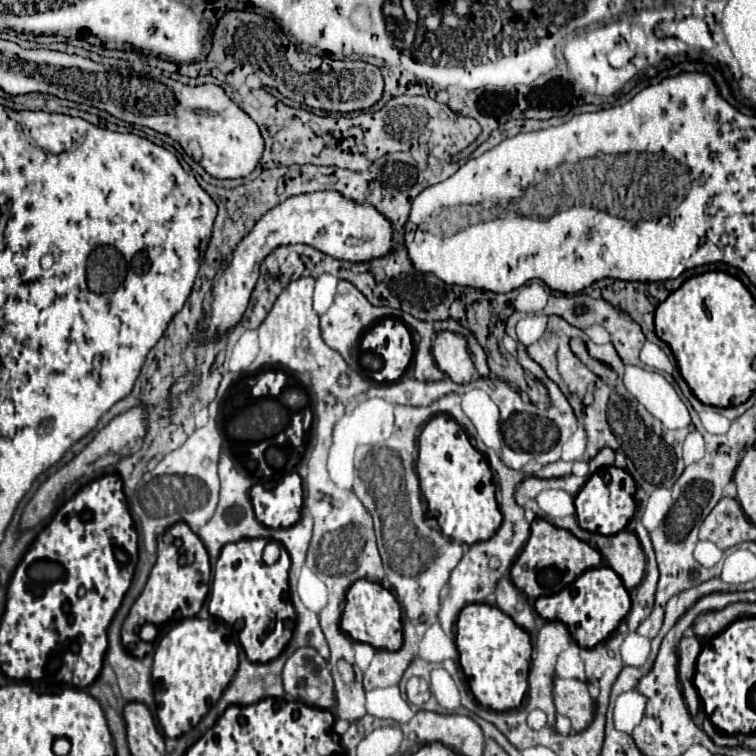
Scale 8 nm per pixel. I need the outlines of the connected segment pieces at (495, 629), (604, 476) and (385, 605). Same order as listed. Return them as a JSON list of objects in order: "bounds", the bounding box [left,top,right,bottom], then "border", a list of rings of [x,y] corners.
[{"bounds":[456,604,532,712],"border":[[[468,604],[460,612],[456,630],[460,666],[470,678],[470,688],[476,700],[496,712],[518,708],[528,690],[528,672],[532,660],[530,634],[508,614],[490,604]]]},{"bounds":[576,466,636,536],"border":[[[608,466],[598,470],[588,478],[584,488],[576,496],[576,518],[580,522],[580,528],[588,532],[598,532],[604,536],[612,536],[628,526],[632,516],[636,514],[636,484],[634,478],[616,466]]]},{"bounds":[340,580,404,650],"border":[[[358,580],[350,586],[346,594],[346,606],[340,626],[354,642],[364,642],[378,650],[400,650],[400,646],[404,644],[400,604],[396,596],[378,582]]]}]

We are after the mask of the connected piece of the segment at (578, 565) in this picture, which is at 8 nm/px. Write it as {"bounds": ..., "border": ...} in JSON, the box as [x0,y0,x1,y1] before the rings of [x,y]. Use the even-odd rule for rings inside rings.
{"bounds":[510,518,602,600],"border":[[[536,518],[532,522],[532,534],[530,540],[526,542],[524,550],[520,552],[518,560],[514,562],[510,576],[512,582],[532,600],[536,600],[538,596],[548,596],[548,594],[556,594],[560,590],[564,590],[566,586],[570,586],[582,572],[596,568],[602,564],[602,554],[592,548],[590,544],[578,540],[572,532],[554,526],[552,522],[544,520],[544,518]]]}

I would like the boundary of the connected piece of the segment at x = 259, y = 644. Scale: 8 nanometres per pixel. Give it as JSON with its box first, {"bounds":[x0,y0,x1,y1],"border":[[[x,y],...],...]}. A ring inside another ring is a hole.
{"bounds":[208,538,296,662],"border":[[[246,538],[226,544],[214,568],[214,582],[208,598],[210,614],[224,620],[236,632],[248,660],[252,662],[270,662],[278,658],[290,642],[296,626],[296,610],[288,590],[290,556],[282,548],[280,560],[268,566],[262,560],[266,544],[266,538]]]}

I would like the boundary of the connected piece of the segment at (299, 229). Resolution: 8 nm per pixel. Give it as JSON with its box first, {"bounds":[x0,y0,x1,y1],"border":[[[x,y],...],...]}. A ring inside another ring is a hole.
{"bounds":[200,192,394,338],"border":[[[312,192],[292,196],[264,214],[252,232],[236,246],[228,270],[214,284],[214,300],[202,322],[200,338],[212,338],[238,324],[250,300],[250,292],[258,280],[262,260],[272,250],[286,244],[308,244],[332,258],[350,262],[364,262],[372,260],[374,256],[386,256],[386,252],[394,248],[390,222],[376,208],[346,200],[338,192]]]}

